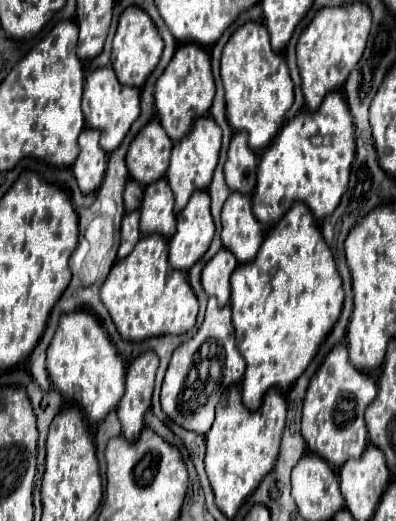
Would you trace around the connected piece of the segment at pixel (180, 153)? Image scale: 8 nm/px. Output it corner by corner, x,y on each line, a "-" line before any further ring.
209,115
195,119
191,131
181,141
175,143
175,147
171,151
171,165
167,169
165,179
173,191
177,213
187,205
193,191
197,191
197,189
205,191
209,187
209,181
213,177
213,171
215,171
215,165
219,159
219,149
221,149
221,129

